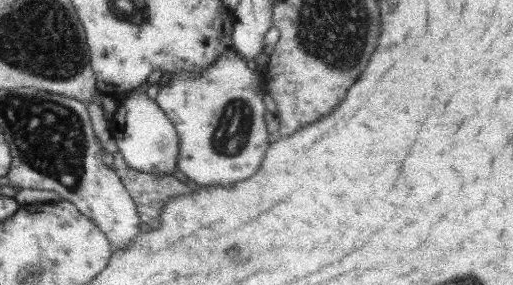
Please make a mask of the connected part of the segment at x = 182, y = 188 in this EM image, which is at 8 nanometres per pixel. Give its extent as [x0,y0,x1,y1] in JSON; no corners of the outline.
[112,151,191,228]

